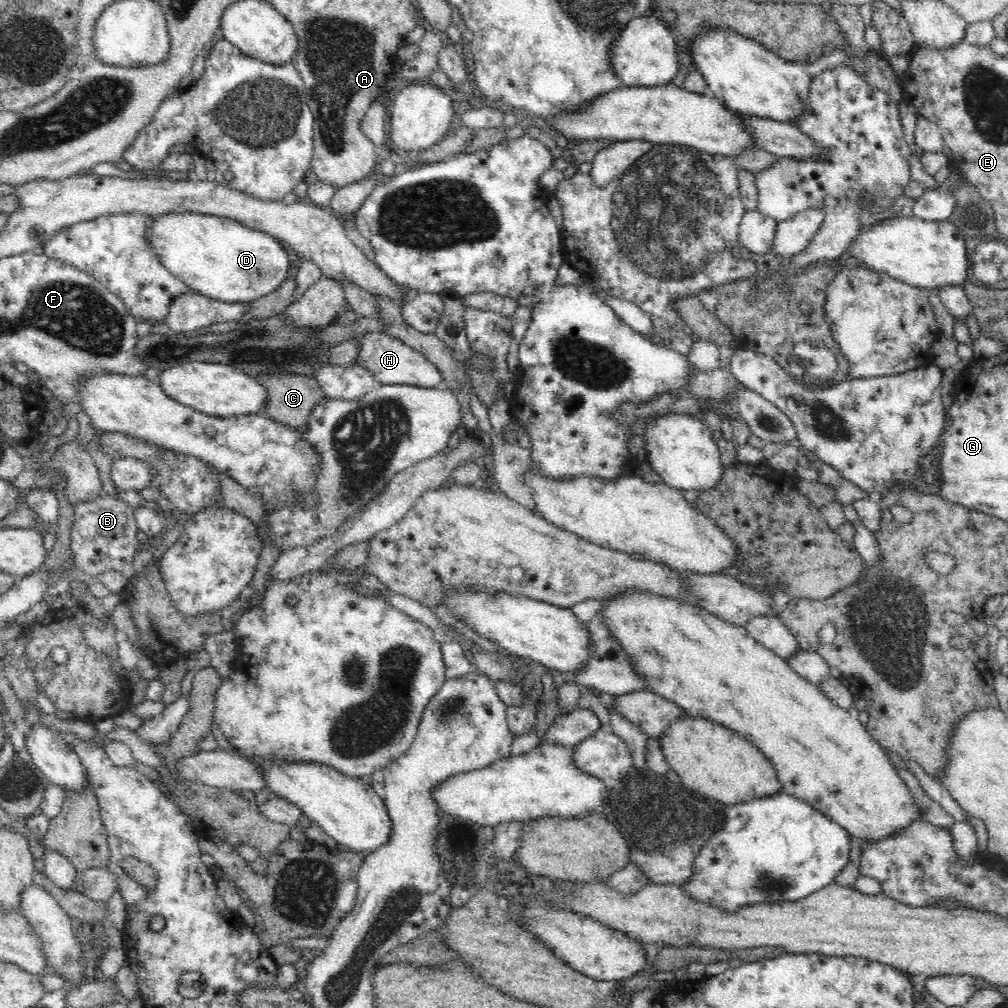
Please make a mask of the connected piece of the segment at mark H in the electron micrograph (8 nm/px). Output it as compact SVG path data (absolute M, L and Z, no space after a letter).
M384 331L367 332L360 337L354 336L359 346L355 364L368 370L376 378L378 384L404 384L421 388L439 388L442 385L442 374L421 352L406 346L401 340Z

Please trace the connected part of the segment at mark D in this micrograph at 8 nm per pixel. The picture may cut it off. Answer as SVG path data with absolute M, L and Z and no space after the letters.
M167 212L151 220L147 241L158 260L202 296L249 303L273 293L288 276L290 261L280 241L238 221L194 212Z

